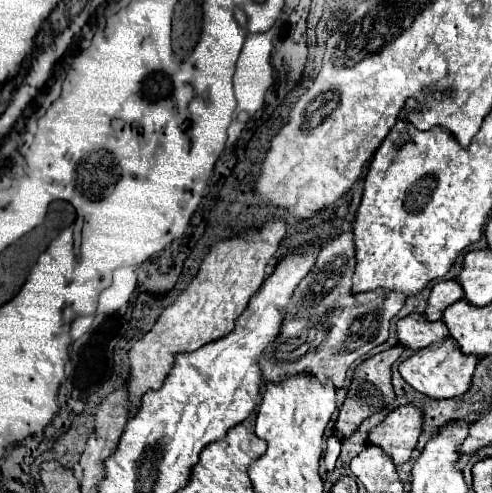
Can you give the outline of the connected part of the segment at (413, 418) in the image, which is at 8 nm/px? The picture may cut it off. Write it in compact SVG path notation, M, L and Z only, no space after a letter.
M401 405L371 431L369 443L381 447L395 465L409 461L423 429L423 411L415 405Z

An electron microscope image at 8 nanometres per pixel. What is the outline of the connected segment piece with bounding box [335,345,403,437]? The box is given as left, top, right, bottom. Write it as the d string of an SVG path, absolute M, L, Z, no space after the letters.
M395 345L383 353L377 353L369 359L365 359L357 369L355 369L355 375L351 379L351 385L349 385L349 393L347 393L347 399L339 411L339 417L335 421L335 431L341 435L341 437L351 437L359 425L371 417L373 413L385 409L387 405L391 405L395 401L395 393L393 393L393 385L391 385L391 365L399 359L399 355L403 353L403 347L401 345Z

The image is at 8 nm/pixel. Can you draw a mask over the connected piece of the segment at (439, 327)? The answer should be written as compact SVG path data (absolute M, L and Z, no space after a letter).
M413 313L397 321L397 335L399 335L401 345L413 351L419 351L419 349L429 347L431 343L443 341L445 337L449 337L449 329L443 321L431 323L425 319L425 315Z

